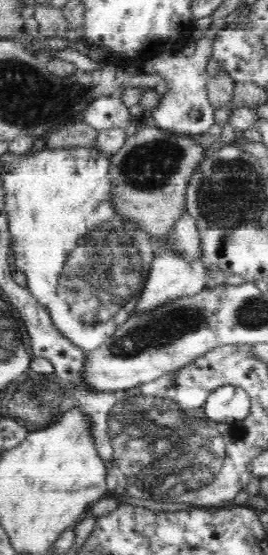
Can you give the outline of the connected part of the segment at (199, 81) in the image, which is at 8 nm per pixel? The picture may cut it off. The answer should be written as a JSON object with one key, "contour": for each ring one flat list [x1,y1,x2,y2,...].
{"contour":[[216,19,207,30,207,35,196,41,197,49,192,57,185,57,182,53,165,53,156,59,143,63,144,74,159,75,167,84,168,90,161,95,160,105,153,112,153,121,159,129,174,131,178,134,198,136,208,131,215,124,215,109,208,99,207,85,210,81,207,73,209,57,212,57,213,36,218,30,225,27,228,19]]}

